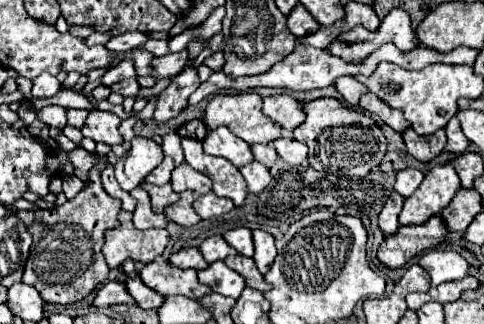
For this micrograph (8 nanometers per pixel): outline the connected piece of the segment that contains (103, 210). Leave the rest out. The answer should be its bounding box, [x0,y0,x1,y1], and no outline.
[17,159,121,305]

